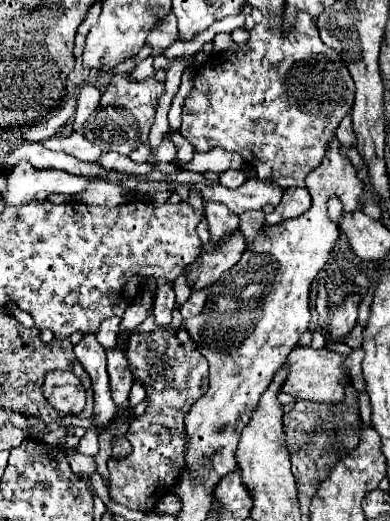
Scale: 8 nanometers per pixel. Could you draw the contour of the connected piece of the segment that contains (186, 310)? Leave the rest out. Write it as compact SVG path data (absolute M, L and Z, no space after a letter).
M192 292L188 302L180 308L182 318L192 318L192 316L200 314L202 308L204 308L204 302L206 302L206 294L204 292Z

